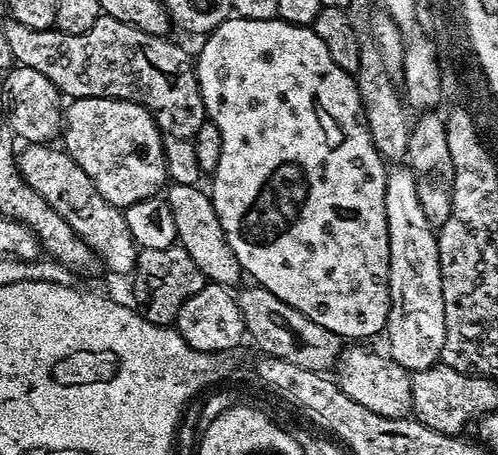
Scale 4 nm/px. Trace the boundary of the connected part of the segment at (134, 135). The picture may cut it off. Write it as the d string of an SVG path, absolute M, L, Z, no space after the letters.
M104 97L70 99L67 104L60 123L61 146L92 177L92 185L104 201L125 209L155 198L167 186L162 135L149 109L127 99Z

